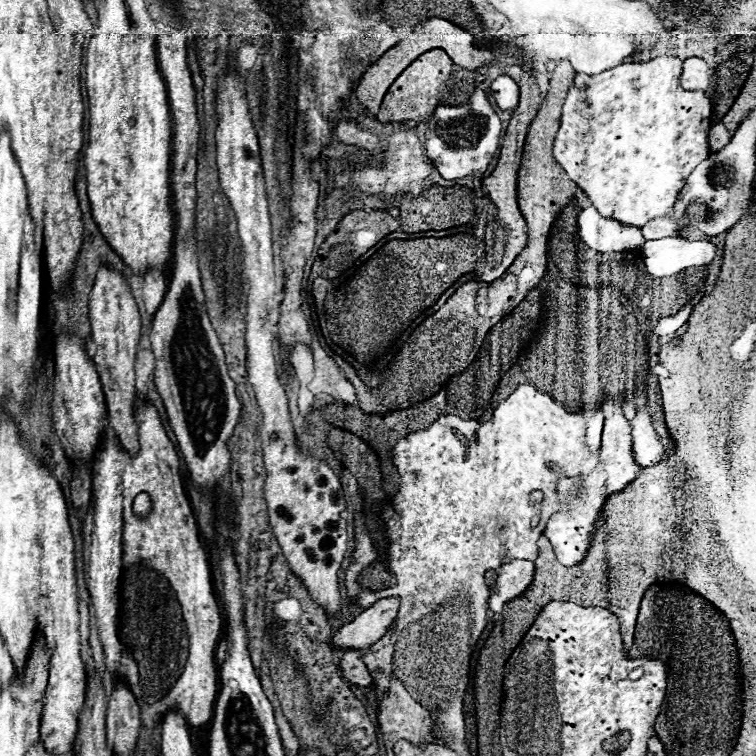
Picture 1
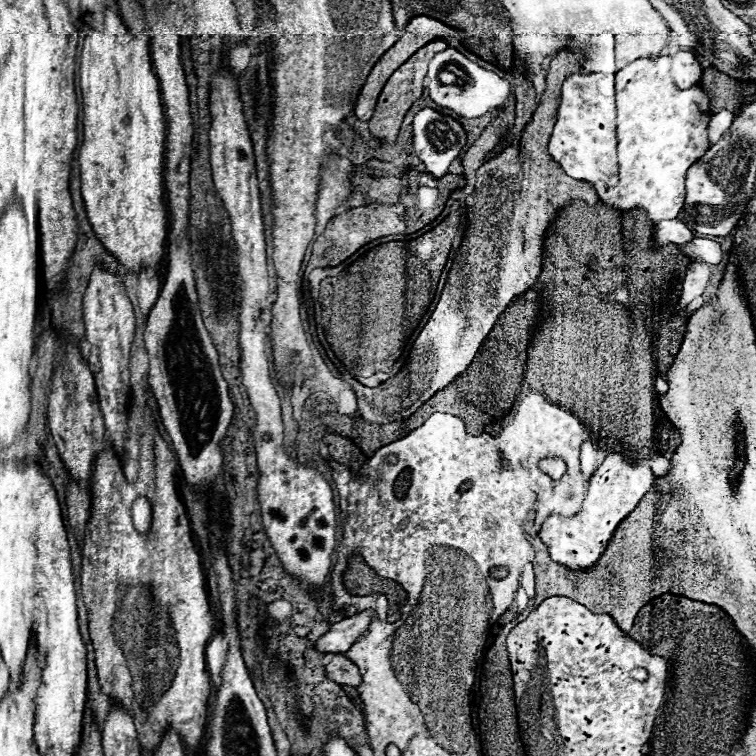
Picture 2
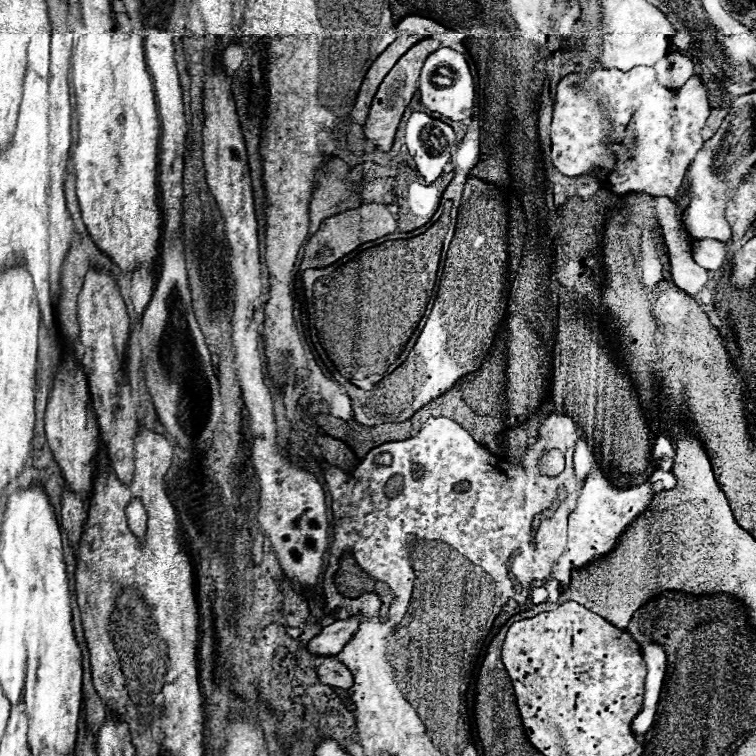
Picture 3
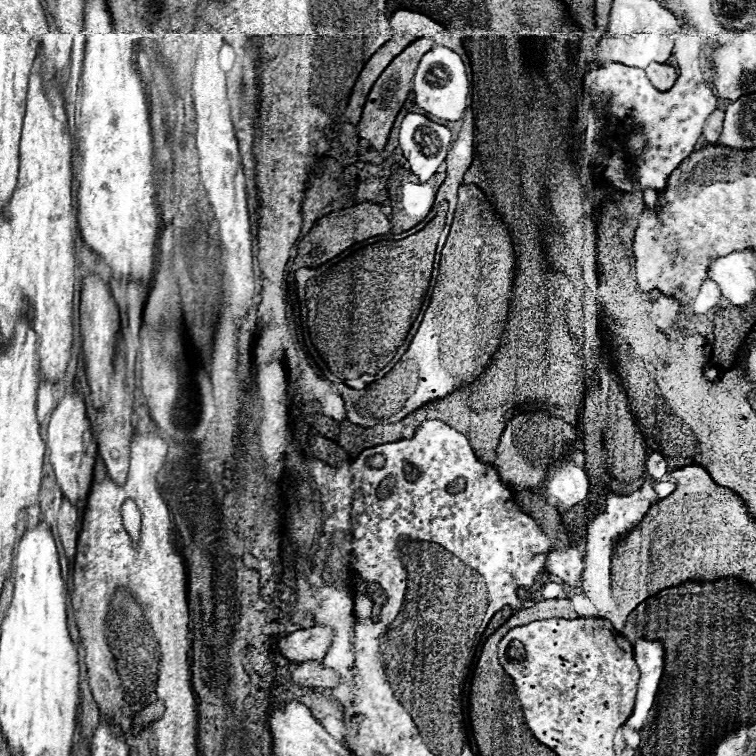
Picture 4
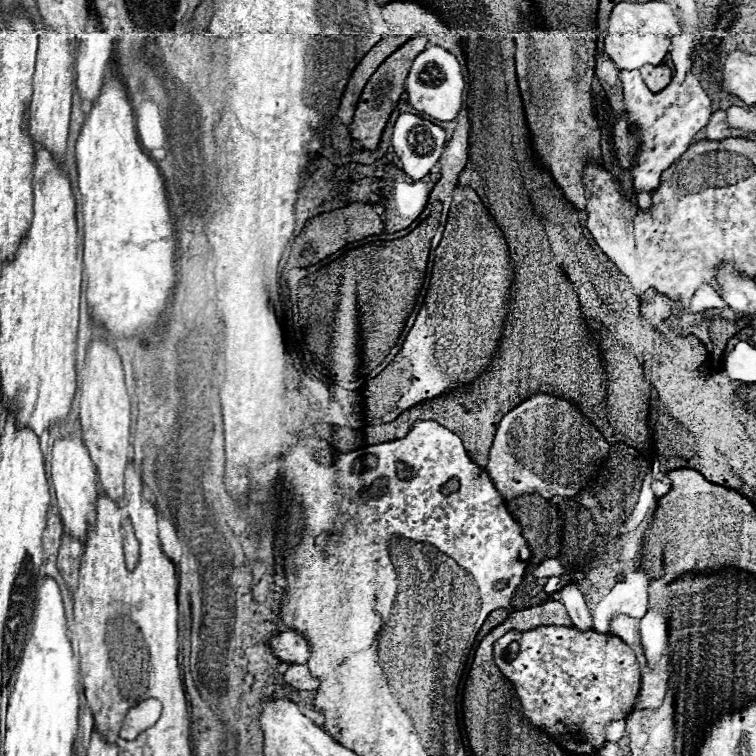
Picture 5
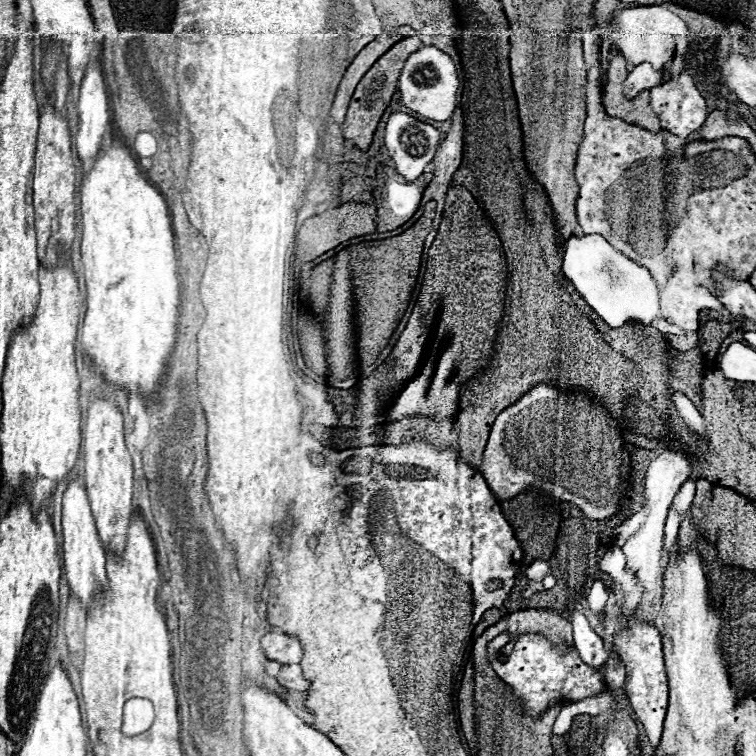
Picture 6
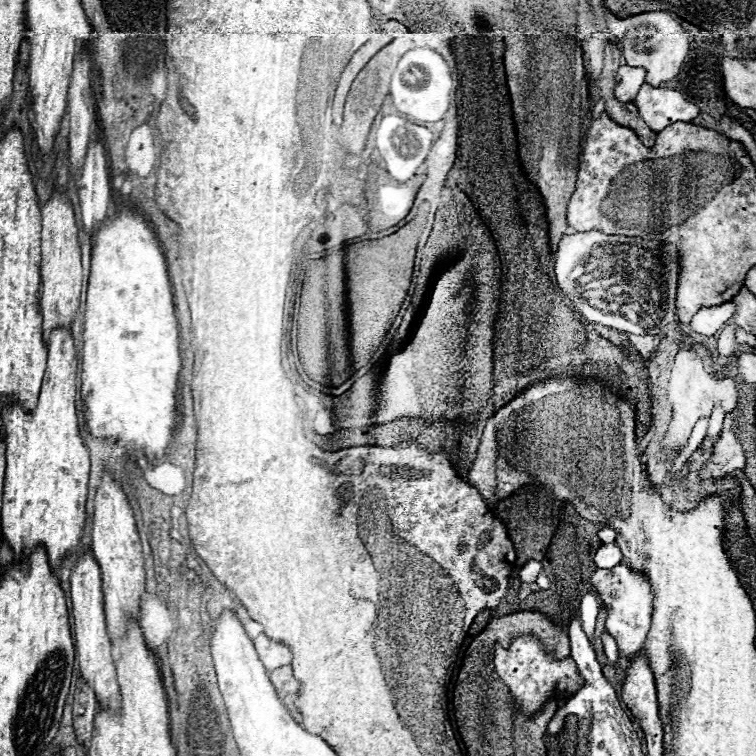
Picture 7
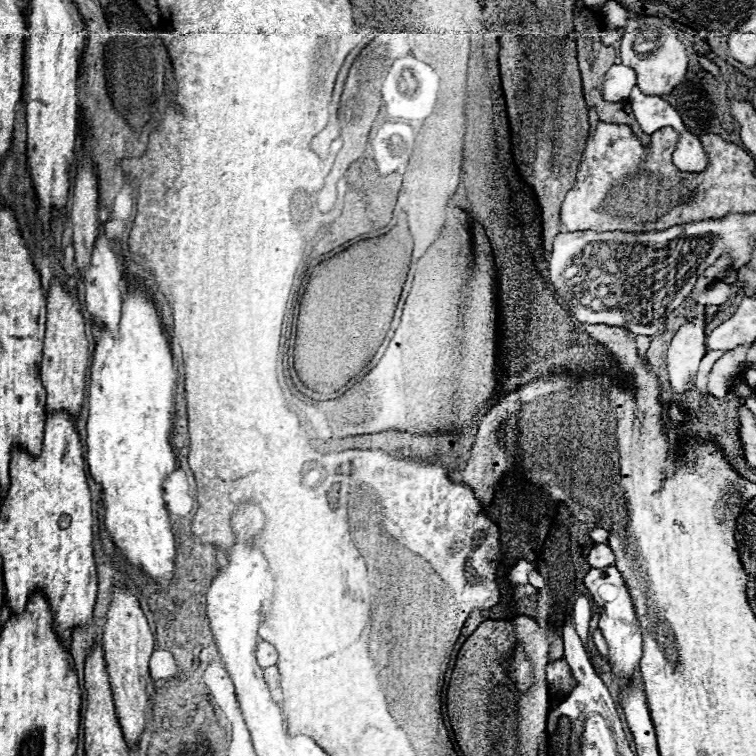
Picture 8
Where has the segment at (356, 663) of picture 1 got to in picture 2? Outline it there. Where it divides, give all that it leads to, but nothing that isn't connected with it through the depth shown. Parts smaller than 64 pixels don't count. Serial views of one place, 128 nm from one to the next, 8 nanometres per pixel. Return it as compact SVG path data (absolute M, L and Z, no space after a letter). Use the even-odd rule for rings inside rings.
M334 654L334 658L330 660L330 664L324 666L328 680L338 682L342 686L352 686L356 688L362 682L362 676L358 672L358 668L344 656L344 654Z

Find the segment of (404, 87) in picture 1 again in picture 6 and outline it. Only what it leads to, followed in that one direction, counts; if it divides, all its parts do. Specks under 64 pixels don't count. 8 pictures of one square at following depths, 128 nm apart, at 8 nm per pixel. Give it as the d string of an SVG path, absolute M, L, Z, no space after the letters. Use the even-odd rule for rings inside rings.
M396 34L396 42L392 42L392 48L388 48L388 52L382 54L382 56L374 62L374 66L362 76L362 80L358 82L358 86L356 86L356 90L354 90L354 96L352 96L352 100L350 100L348 112L346 112L346 120L344 120L344 124L340 124L340 130L342 130L344 138L346 138L346 140L354 140L354 144L356 144L360 150L368 150L368 146L370 146L370 142L372 142L372 134L374 134L374 130L376 130L376 126L378 126L378 122L380 122L380 116L384 114L384 110L386 110L388 104L390 104L392 94L396 92L396 82L398 82L398 74L400 74L400 70L402 70L402 62L406 62L406 58L408 58L414 50L418 50L420 44L422 44L422 42L420 42L420 38L416 38L416 36L403 38L400 34Z

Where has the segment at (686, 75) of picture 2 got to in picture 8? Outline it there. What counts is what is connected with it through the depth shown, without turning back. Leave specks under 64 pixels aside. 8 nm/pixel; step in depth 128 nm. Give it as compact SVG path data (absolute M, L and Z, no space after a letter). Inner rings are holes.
M614 64L602 84L602 96L608 102L622 102L628 98L630 90L636 86L636 72L630 66L624 64Z

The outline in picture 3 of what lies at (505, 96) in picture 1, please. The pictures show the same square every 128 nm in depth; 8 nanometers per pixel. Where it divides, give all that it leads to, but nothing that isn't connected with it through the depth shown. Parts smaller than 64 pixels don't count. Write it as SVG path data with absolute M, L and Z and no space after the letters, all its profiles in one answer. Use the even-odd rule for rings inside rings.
M438 48L436 52L432 52L424 66L422 66L422 72L420 72L420 82L418 82L418 90L420 90L420 100L422 104L432 110L432 112L438 112L442 116L448 116L450 120L464 120L464 118L470 118L472 116L472 106L474 106L474 86L472 86L472 74L470 74L470 68L468 68L468 62L464 58L464 54L452 50L452 48ZM442 68L448 68L452 74L450 78L454 80L450 86L438 86L432 82L432 76L438 74L438 70Z

